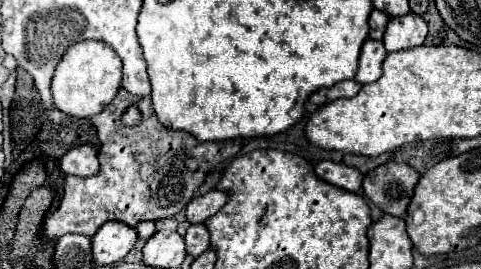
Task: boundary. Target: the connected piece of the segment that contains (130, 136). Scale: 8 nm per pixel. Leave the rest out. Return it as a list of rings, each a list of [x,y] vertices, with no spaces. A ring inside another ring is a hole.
[[[127,89],[119,91],[111,107],[91,117],[91,123],[97,127],[97,137],[101,141],[101,169],[97,175],[87,179],[67,177],[59,207],[53,211],[53,215],[45,217],[41,227],[41,237],[47,241],[67,233],[93,237],[97,229],[111,219],[135,227],[141,221],[173,217],[185,209],[213,167],[225,159],[233,159],[241,151],[241,139],[201,143],[187,131],[161,125],[155,111],[151,109],[151,99],[141,97],[135,101],[135,95],[131,95]],[[135,103],[143,113],[143,121],[137,129],[125,129],[125,125],[119,121],[121,113],[127,105]]]

